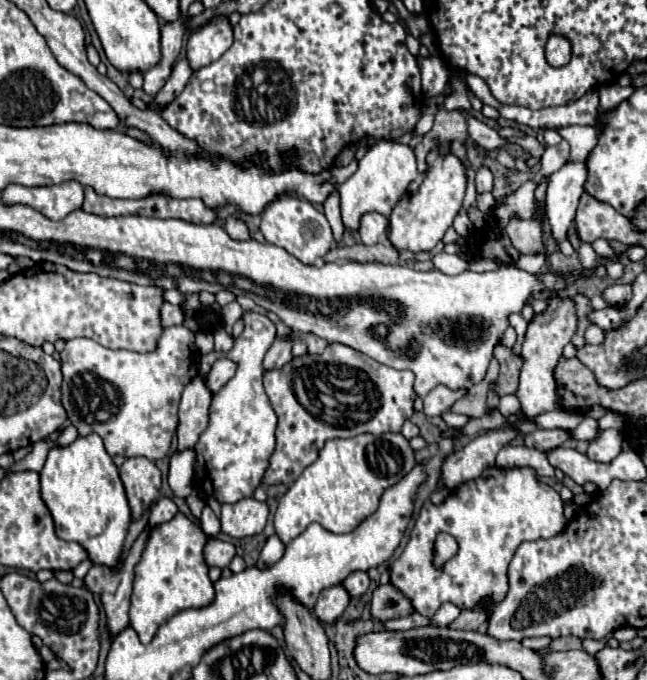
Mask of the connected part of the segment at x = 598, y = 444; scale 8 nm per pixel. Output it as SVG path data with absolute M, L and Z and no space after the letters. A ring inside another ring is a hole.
M606 429L600 433L598 439L594 439L586 451L586 455L592 461L610 463L620 451L622 451L622 437L620 429Z

